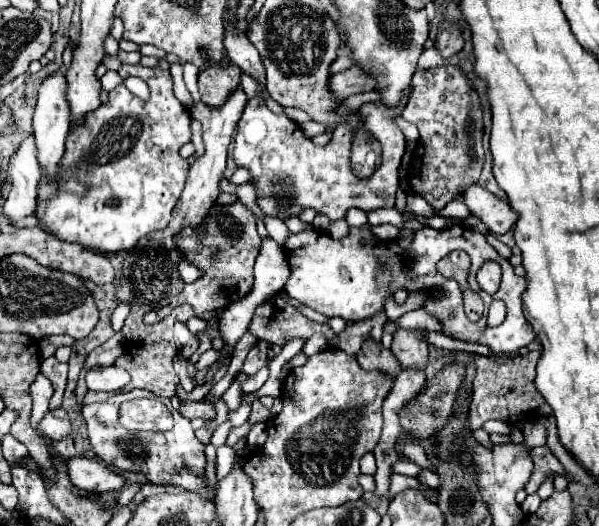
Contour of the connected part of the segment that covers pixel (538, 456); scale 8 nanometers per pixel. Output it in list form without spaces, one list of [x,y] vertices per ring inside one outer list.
[[[547,446],[542,450],[531,450],[529,456],[535,462],[535,472],[525,486],[524,490],[527,494],[535,494],[537,488],[543,484],[543,480],[546,480],[549,476],[555,478],[557,474],[565,474],[563,466],[559,464],[559,460],[555,458]]]

